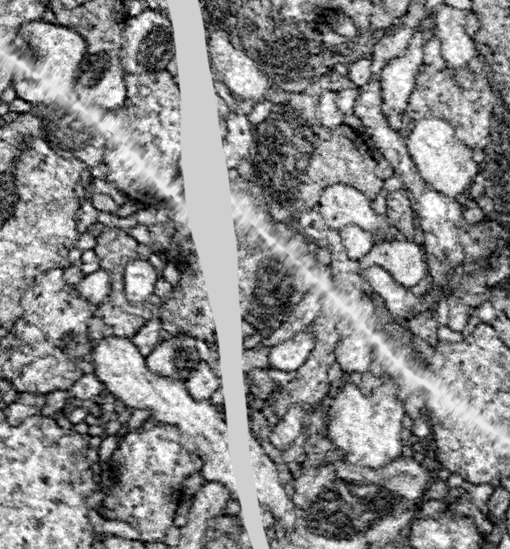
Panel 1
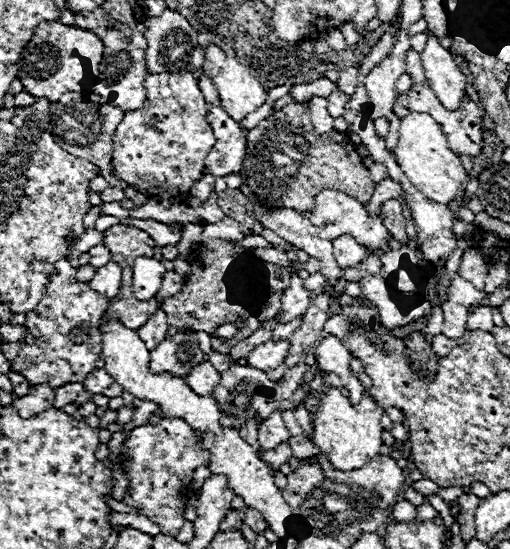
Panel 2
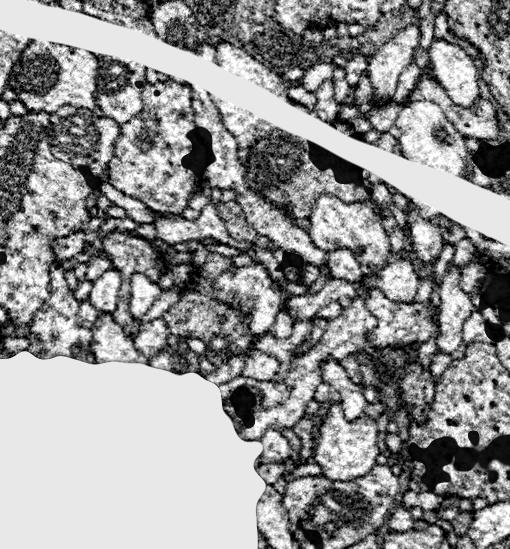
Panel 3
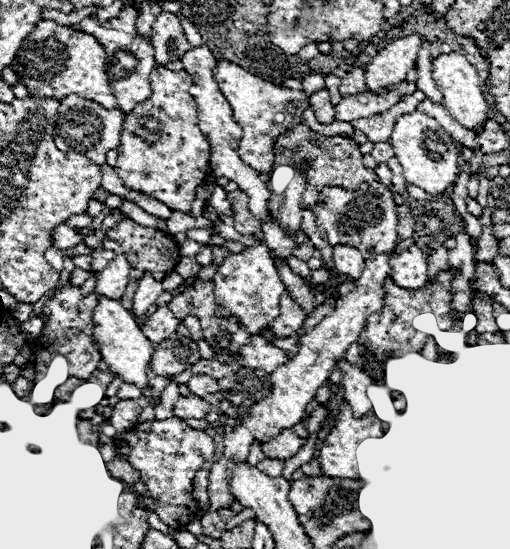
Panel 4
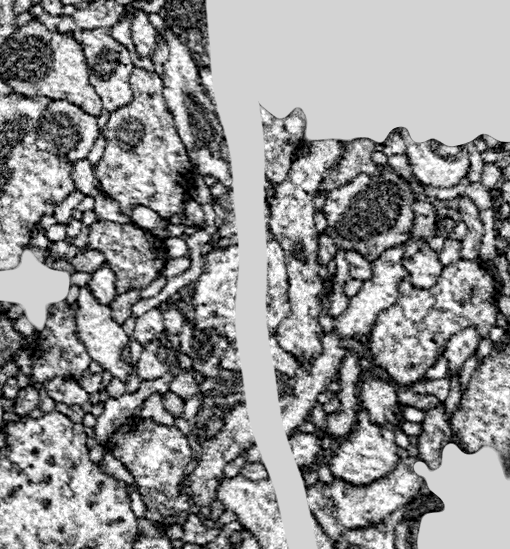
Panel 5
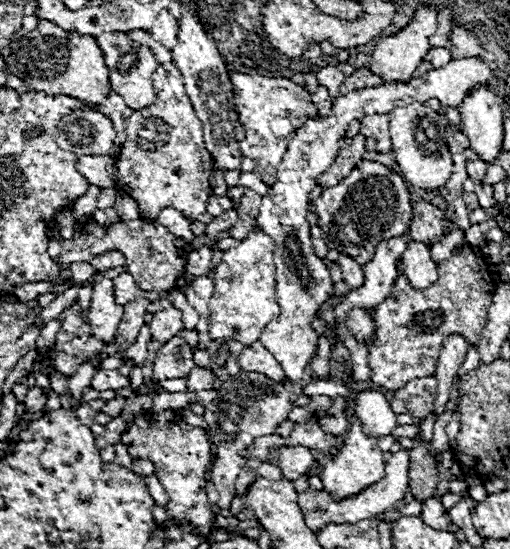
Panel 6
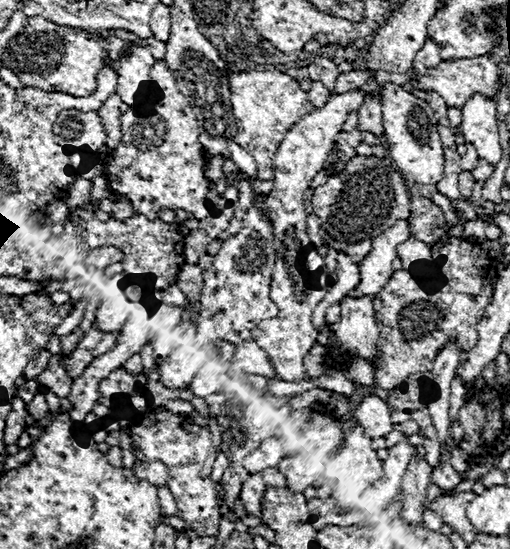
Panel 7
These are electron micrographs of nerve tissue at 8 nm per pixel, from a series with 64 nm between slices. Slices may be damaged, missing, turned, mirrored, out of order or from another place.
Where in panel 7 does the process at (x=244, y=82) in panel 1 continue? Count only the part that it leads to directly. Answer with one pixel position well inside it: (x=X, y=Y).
(x=267, y=104)

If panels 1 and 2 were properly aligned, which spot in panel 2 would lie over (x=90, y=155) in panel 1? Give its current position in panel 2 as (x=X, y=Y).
(x=98, y=148)

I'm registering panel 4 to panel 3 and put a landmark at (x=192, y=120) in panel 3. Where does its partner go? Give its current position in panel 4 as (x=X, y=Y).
(x=197, y=108)

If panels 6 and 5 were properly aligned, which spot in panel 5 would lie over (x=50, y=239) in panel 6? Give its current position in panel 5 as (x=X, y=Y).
(x=30, y=241)

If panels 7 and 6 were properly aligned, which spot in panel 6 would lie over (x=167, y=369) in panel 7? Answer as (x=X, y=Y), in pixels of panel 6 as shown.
(x=161, y=365)

